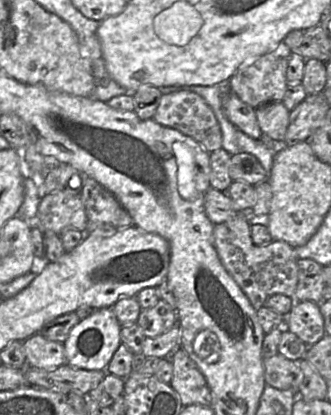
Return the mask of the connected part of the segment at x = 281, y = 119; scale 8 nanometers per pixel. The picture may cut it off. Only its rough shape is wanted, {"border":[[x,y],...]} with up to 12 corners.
{"border":[[281,102],[255,114],[262,134],[284,141],[290,111]]}

